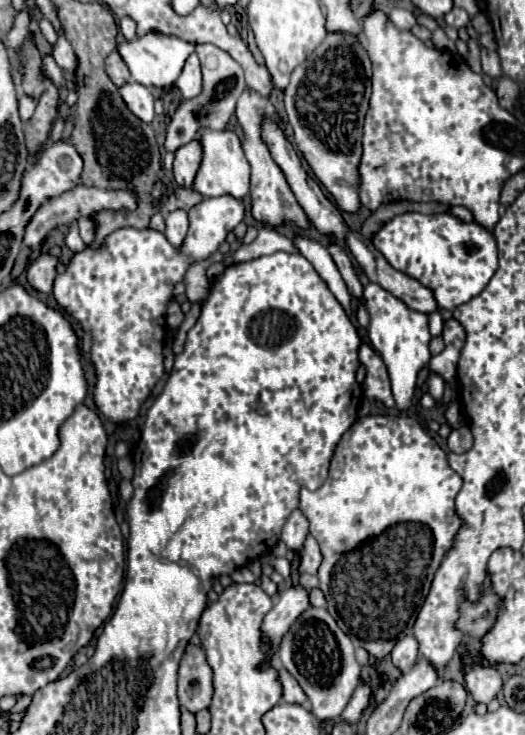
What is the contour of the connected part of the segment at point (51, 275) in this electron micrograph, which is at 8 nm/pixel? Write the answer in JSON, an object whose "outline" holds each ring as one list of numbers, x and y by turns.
{"outline":[[41,254,27,268,29,284,33,284,33,288,39,290,39,292,47,292,49,294,53,290,53,282,55,282,55,276,57,276,57,264,59,264,57,256]]}

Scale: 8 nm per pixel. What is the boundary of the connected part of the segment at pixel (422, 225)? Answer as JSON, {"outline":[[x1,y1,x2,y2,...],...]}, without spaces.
{"outline":[[407,212,395,216,381,226,371,242,395,270,431,288,437,304,449,310,475,298,497,270,497,242,493,230,477,222,463,222,449,212,431,216]]}

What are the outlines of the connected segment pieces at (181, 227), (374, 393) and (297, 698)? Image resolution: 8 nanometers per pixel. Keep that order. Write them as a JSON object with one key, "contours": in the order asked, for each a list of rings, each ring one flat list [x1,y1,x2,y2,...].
{"contours":[[[175,210,165,218,167,230,165,230,165,238,175,246,181,248,183,240,187,236,189,230,189,220,187,220,187,212,185,210]],[[363,344,361,350,359,350,359,360,367,368,367,378,363,382,365,396,369,400,383,402,385,406,395,406,393,396,391,396,389,374,387,374,387,368,385,368,383,360,379,358,379,354,371,346]],[[279,666,279,680,283,682,283,702,293,702,293,704,307,702,307,694,295,682,295,678,291,678,291,674,287,674,287,670,283,670,283,666]]]}

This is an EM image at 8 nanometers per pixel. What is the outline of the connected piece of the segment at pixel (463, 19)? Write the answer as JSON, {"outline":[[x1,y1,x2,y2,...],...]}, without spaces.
{"outline":[[453,8,447,16,445,16,445,24,447,26,453,26,453,28,463,28,471,22,469,14,463,10,463,8]]}

